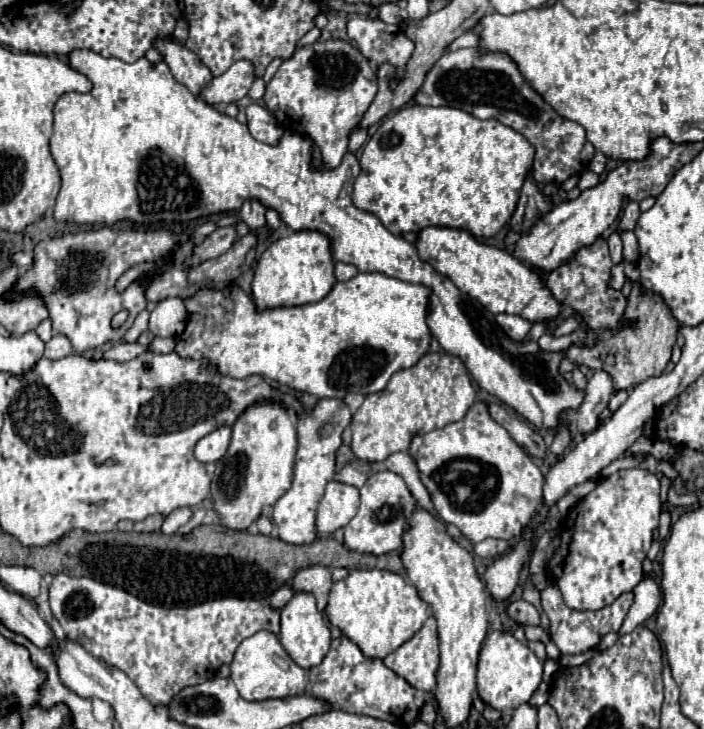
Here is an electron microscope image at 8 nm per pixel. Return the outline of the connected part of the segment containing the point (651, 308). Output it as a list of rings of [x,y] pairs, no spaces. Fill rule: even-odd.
[[[638,280],[632,282],[632,292],[628,296],[626,316],[636,322],[634,328],[622,328],[592,348],[570,346],[568,354],[566,354],[568,360],[574,364],[584,364],[588,368],[608,372],[614,380],[616,390],[632,388],[632,386],[644,382],[646,378],[662,374],[666,364],[670,362],[672,346],[676,344],[676,334],[680,328],[680,322],[672,316],[670,308],[662,300],[662,296],[646,290]]]

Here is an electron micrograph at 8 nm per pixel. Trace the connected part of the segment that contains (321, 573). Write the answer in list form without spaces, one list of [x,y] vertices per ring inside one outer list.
[[[310,566],[310,568],[300,570],[292,580],[292,588],[296,592],[314,592],[316,602],[318,602],[318,610],[324,612],[326,602],[328,602],[328,592],[332,588],[330,568]]]

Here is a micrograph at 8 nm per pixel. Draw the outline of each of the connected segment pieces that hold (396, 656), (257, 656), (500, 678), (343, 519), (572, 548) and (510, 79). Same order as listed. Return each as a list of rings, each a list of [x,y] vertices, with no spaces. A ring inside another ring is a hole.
[[[430,616],[408,642],[384,658],[384,664],[414,688],[432,692],[440,664],[436,620]]]
[[[260,630],[250,638],[242,640],[234,652],[230,664],[230,678],[238,686],[238,692],[246,700],[266,700],[266,698],[290,698],[304,694],[308,688],[308,670],[300,668],[282,648],[276,634]]]
[[[490,632],[478,656],[476,690],[484,704],[496,710],[514,710],[528,702],[538,684],[542,682],[542,662],[536,654],[522,642],[518,642],[512,632]]]
[[[328,482],[324,498],[316,514],[316,530],[324,536],[330,536],[334,530],[344,528],[350,518],[358,512],[360,492],[354,486],[342,482]]]
[[[644,468],[618,470],[598,482],[572,510],[568,552],[564,540],[548,562],[550,576],[556,576],[566,606],[574,610],[600,610],[622,592],[630,592],[642,578],[642,560],[652,544],[652,530],[660,516],[660,480]]]
[[[464,48],[444,54],[426,74],[420,90],[414,94],[420,106],[452,106],[476,118],[494,118],[520,132],[534,148],[534,180],[540,184],[562,184],[576,172],[584,172],[594,156],[594,146],[586,140],[584,128],[568,118],[562,118],[542,100],[538,92],[524,80],[516,64],[506,54],[478,54],[476,48]]]

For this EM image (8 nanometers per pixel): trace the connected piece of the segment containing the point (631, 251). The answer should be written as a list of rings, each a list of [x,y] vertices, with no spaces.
[[[622,232],[622,242],[624,242],[624,260],[626,262],[638,262],[638,240],[634,232]]]

